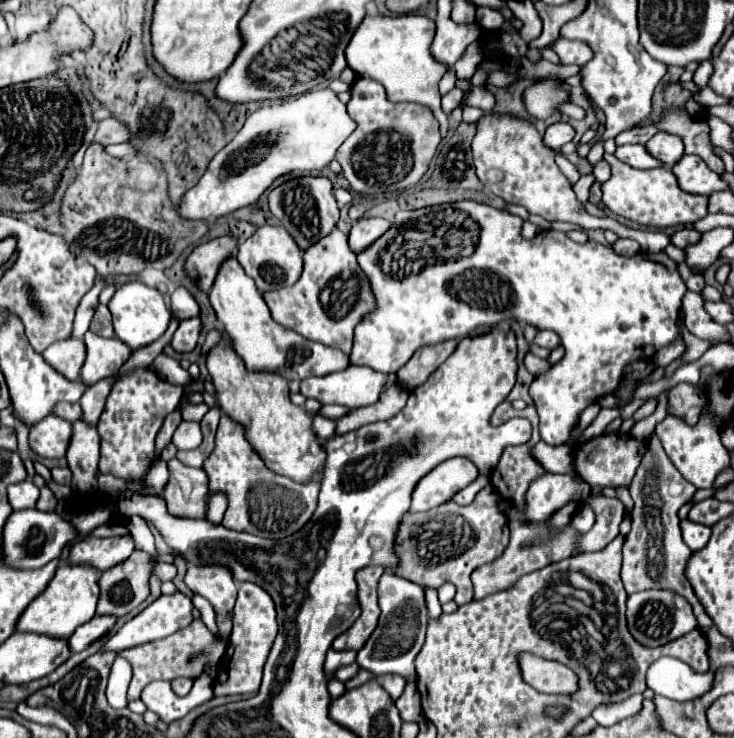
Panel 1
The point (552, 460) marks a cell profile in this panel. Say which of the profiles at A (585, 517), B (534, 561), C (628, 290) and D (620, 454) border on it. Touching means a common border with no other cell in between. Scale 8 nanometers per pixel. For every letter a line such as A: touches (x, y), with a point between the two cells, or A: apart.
A: apart
B: apart
C: touches (552, 445)
D: touches (572, 460)

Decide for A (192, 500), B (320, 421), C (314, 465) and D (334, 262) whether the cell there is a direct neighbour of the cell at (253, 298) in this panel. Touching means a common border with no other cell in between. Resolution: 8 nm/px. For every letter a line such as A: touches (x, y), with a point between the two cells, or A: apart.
A: apart
B: apart
C: touches (256, 370)
D: touches (283, 325)

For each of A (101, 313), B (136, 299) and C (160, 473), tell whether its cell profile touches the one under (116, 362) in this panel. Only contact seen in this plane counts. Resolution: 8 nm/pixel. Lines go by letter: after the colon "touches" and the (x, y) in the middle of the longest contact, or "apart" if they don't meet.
A: touches (100, 335)
B: touches (124, 343)
C: apart

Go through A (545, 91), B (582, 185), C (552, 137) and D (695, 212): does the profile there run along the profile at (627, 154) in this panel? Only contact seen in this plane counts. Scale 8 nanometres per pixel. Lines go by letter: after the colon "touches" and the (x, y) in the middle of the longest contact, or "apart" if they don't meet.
A: apart
B: apart
C: apart
D: touches (635, 167)

